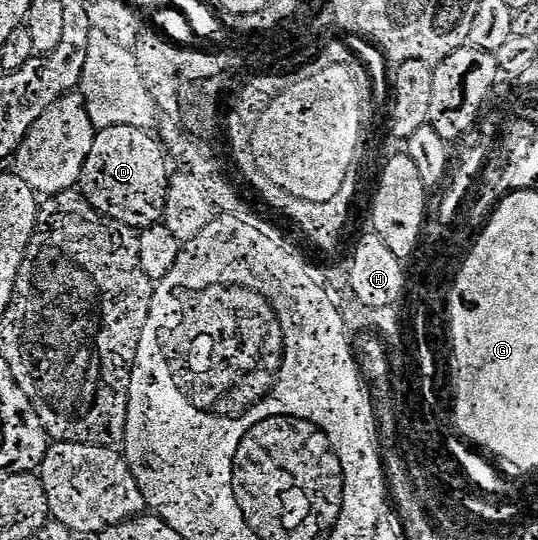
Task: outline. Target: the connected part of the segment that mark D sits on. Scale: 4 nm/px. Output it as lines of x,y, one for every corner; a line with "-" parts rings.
132,125
112,126
108,129
97,129
94,133
92,150
84,162
80,191
86,200
97,212
102,212
121,224
141,230
151,228
154,224
163,223
166,215
166,194
170,191
172,172
166,169
168,153
161,140
155,138
144,128

